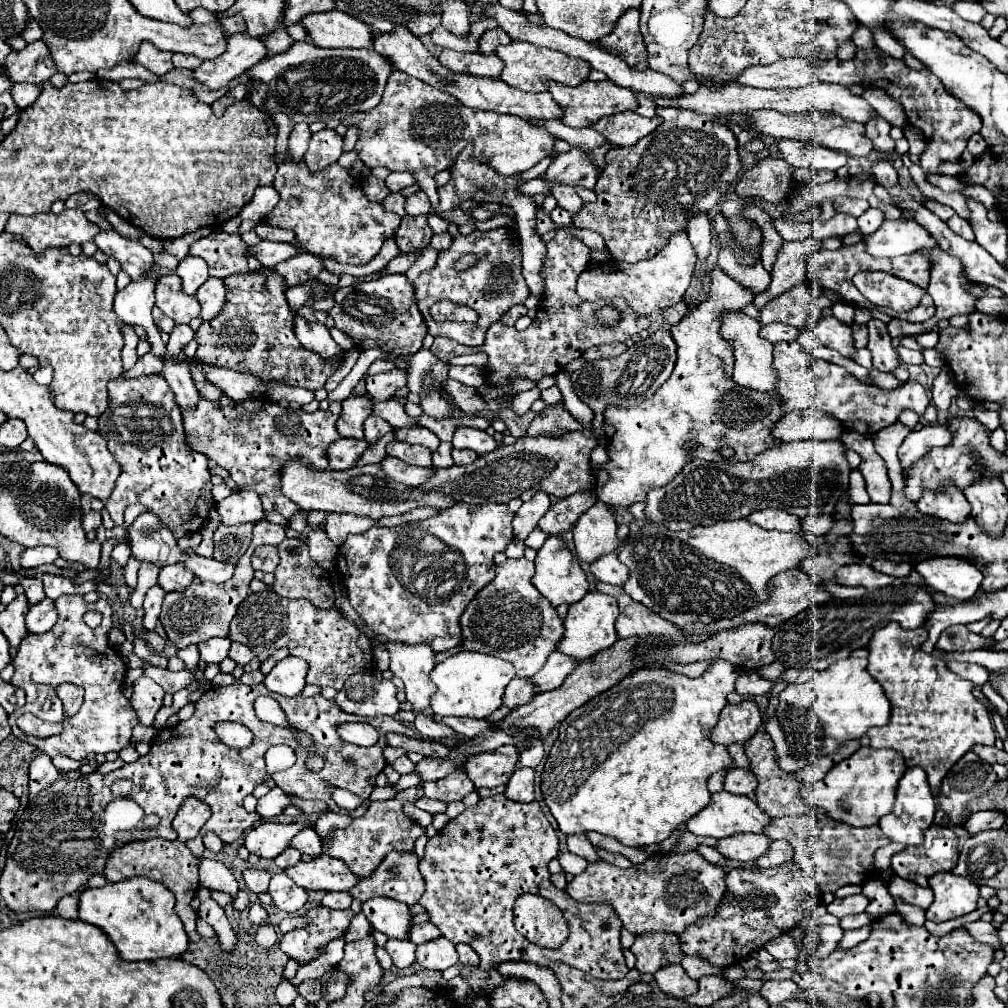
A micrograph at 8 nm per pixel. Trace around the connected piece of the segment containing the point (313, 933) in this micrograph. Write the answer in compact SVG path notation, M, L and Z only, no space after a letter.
M324 906L310 908L304 918L308 926L286 932L280 940L280 948L290 958L310 962L316 958L316 950L326 946L332 938L346 932L352 922L352 910L330 910Z

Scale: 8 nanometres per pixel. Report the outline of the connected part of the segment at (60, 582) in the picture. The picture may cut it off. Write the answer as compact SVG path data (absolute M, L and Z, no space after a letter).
M44 574L42 582L44 582L44 594L50 600L60 598L62 594L86 594L86 592L92 592L92 590L98 588L98 584L92 582L92 580L82 582L82 584L74 584L70 578L52 576L52 574Z

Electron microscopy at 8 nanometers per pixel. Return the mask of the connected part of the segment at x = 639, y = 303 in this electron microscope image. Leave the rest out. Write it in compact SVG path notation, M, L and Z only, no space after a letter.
M678 232L676 238L670 238L670 242L660 250L652 260L636 262L636 264L618 264L610 262L606 266L602 264L590 264L578 278L578 296L586 302L600 302L602 298L624 298L628 308L636 312L638 316L646 316L652 310L668 308L678 304L694 274L696 258L694 248L690 246L686 232Z

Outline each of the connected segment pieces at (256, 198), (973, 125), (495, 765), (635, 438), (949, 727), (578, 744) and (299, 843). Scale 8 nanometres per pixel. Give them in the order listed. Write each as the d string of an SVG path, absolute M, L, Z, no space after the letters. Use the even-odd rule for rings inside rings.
M260 186L255 190L252 202L248 202L242 208L240 218L262 222L276 208L278 202L280 202L280 194L276 192L274 186Z
M858 48L856 58L848 60L848 62L842 62L838 58L818 60L816 74L818 74L820 82L824 80L824 82L842 84L842 86L862 84L862 86L884 88L894 100L898 100L904 106L910 124L920 128L926 138L926 150L920 156L920 166L924 172L938 172L936 168L942 160L956 162L966 148L966 140L972 134L976 134L982 126L978 122L976 114L970 114L970 110L966 110L966 106L962 106L962 102L958 102L956 98L950 98L950 94L946 94L942 82L938 82L938 78L934 78L934 74L930 74L928 70L920 70L920 72L910 70L902 60L882 54L880 48L872 48L872 50Z
M502 746L494 752L482 752L468 758L466 774L476 788L496 788L508 784L518 764L518 752L514 746Z
M716 266L710 274L710 292L708 298L692 308L678 324L672 326L674 340L678 344L678 360L674 366L672 376L664 386L658 388L658 392L632 408L620 408L620 406L608 406L604 410L604 424L614 426L616 432L608 440L606 452L610 462L602 464L602 470L610 474L610 480L598 490L598 500L604 504L614 506L630 506L634 502L644 502L648 490L668 484L688 462L696 458L706 460L718 460L718 450L722 446L732 446L734 456L732 462L748 462L754 460L756 454L762 450L768 450L778 444L778 440L770 438L770 426L782 418L782 404L778 398L766 398L766 394L754 394L752 390L742 390L734 386L732 370L734 370L734 344L730 344L726 338L722 338L722 316L726 312L742 312L750 302L754 300L754 292L740 282L732 280L728 274L722 272L720 266ZM684 442L696 442L698 446L694 450L684 450Z
M888 622L888 626L874 632L866 650L868 650L868 672L882 684L886 696L892 702L892 718L884 728L870 730L868 740L872 748L892 748L902 754L906 766L916 764L928 774L930 788L934 796L940 792L940 782L948 774L948 770L974 746L974 744L994 744L994 724L990 720L988 710L972 696L972 682L956 676L946 668L946 662L938 660L932 654L922 650L922 642L926 640L926 630L904 630L898 622Z
M718 660L716 664L712 664L710 670L704 672L700 678L688 678L684 674L664 670L664 668L640 668L640 670L634 670L632 674L628 674L624 680L620 680L620 684L616 684L614 688L598 694L596 698L592 698L590 702L586 702L584 706L574 710L558 726L560 734L558 734L558 740L554 742L550 754L548 754L548 760L546 760L544 772L542 772L542 784L540 784L544 802L548 804L552 816L556 818L558 828L564 834L582 834L582 832L594 830L594 832L600 832L604 836L612 836L612 838L620 840L624 846L648 846L648 844L658 844L664 838L668 838L674 828L684 824L690 816L694 816L694 812L698 812L702 806L706 806L710 802L710 792L706 786L708 778L712 774L732 766L732 756L728 754L728 748L712 742L710 732L714 730L718 716L720 716L722 708L726 706L726 696L730 692L734 692L736 678L738 678L738 670L726 660Z
M306 828L300 834L296 834L296 838L292 838L290 846L300 850L302 854L312 856L312 858L318 858L322 854L322 842L320 842L320 836L316 834L314 828Z

